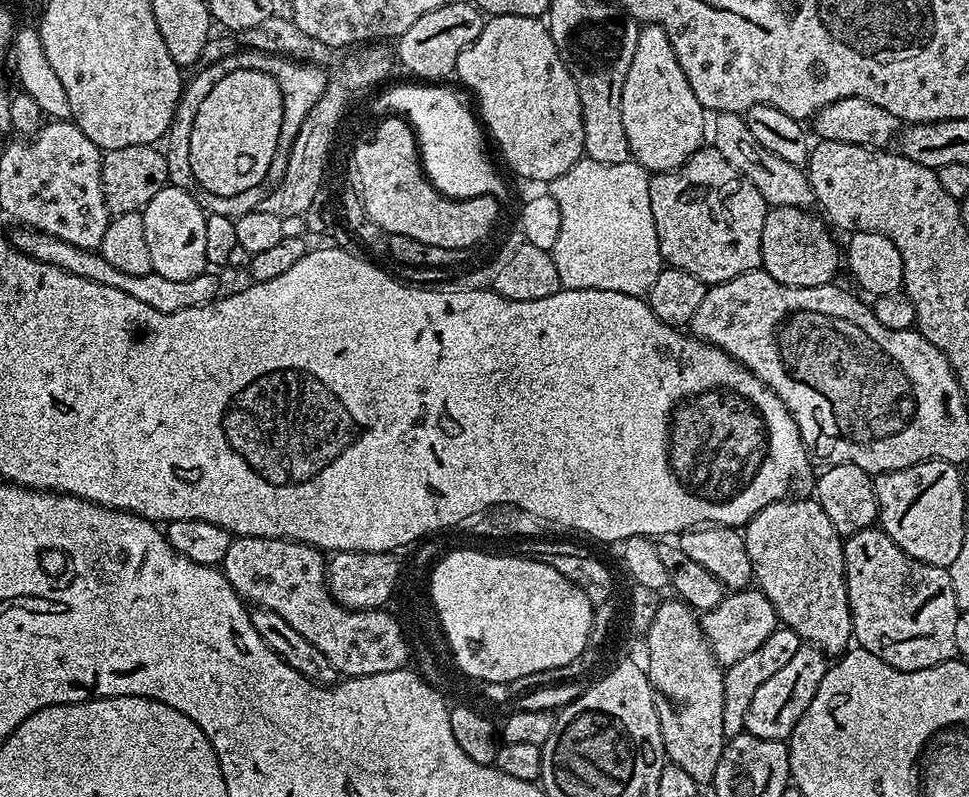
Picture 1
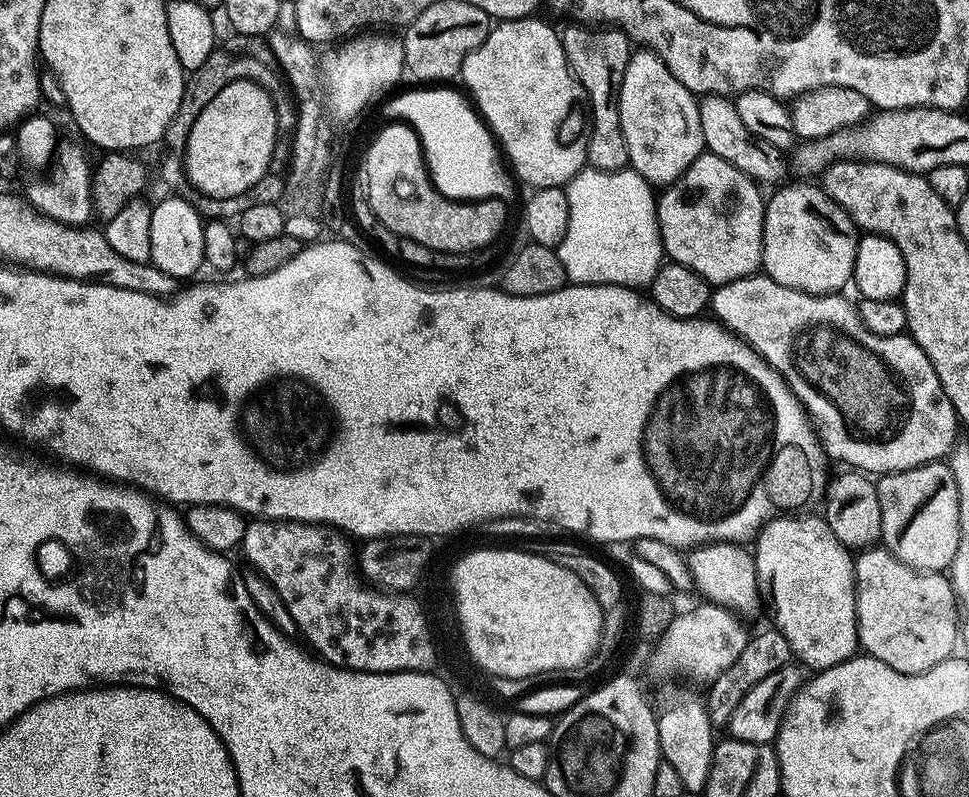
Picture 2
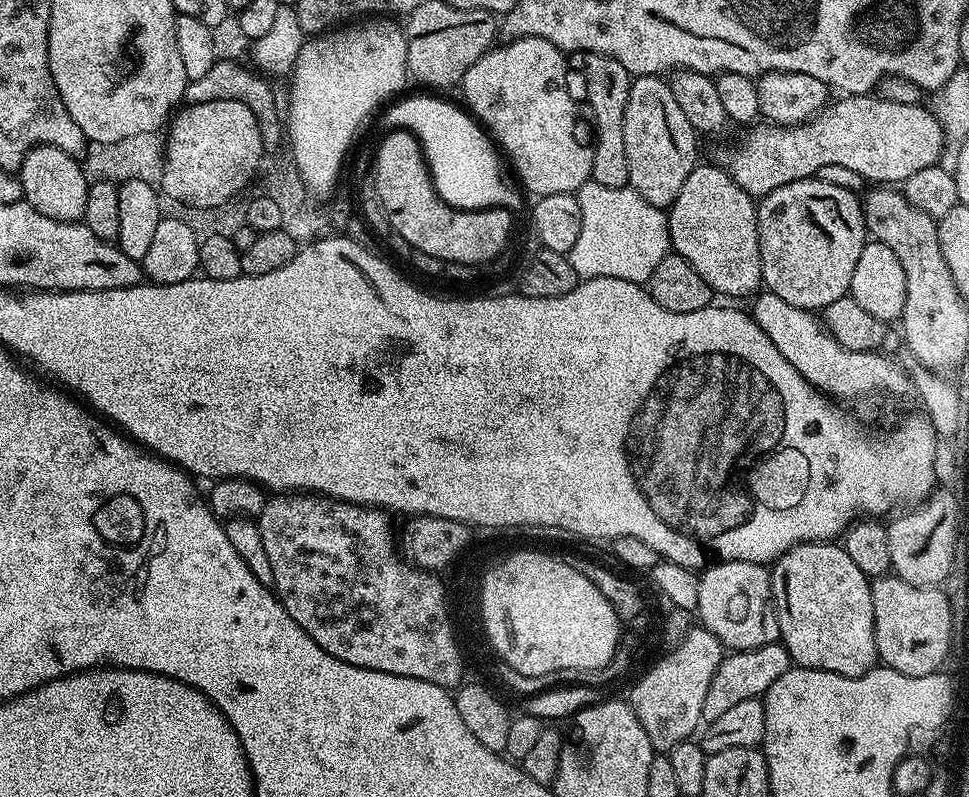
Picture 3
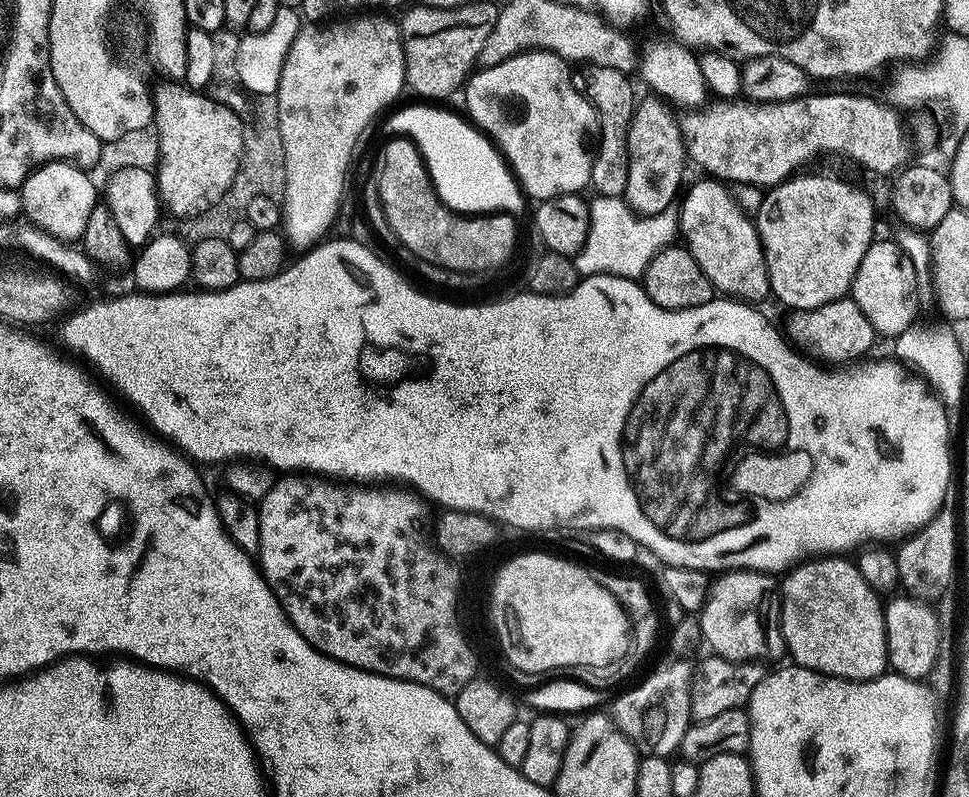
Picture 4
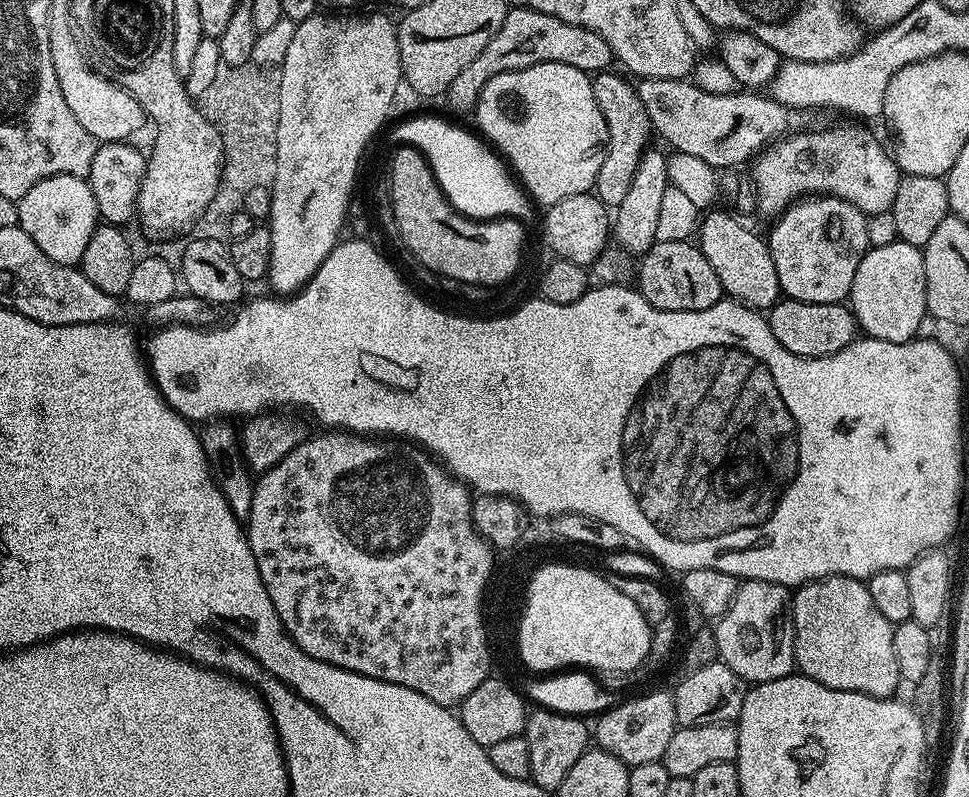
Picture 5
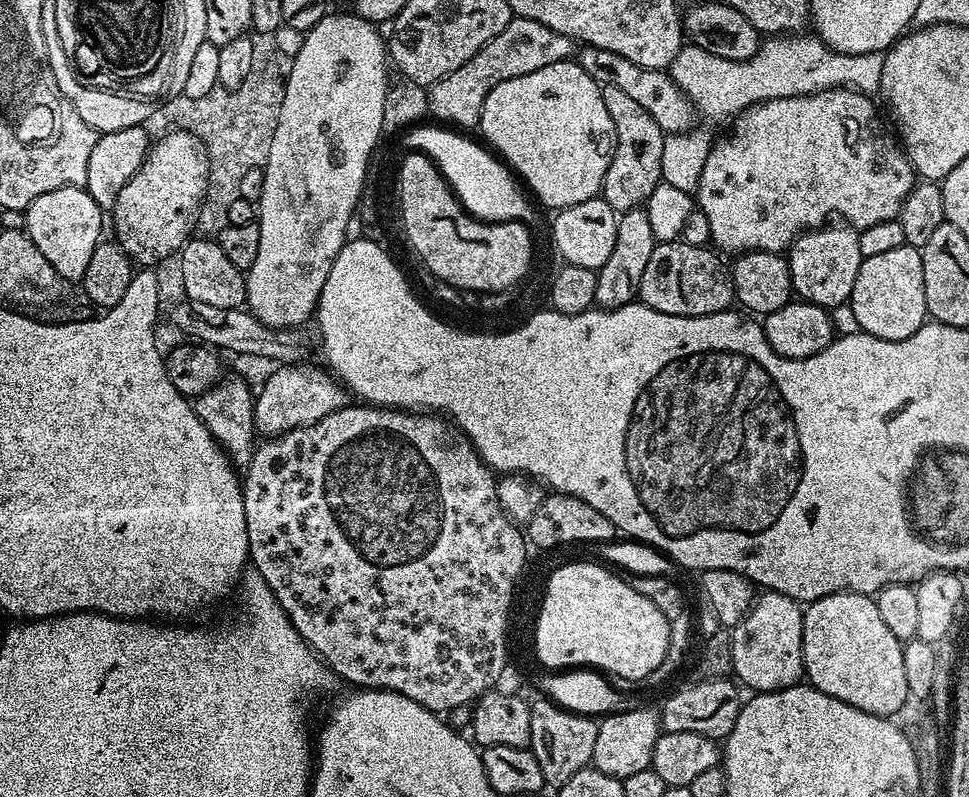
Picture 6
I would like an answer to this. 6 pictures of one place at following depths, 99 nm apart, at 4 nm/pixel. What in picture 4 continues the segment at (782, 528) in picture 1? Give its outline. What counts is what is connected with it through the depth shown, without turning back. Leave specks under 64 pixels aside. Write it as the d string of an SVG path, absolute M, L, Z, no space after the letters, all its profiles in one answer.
M813 558L799 564L783 577L779 590L780 629L787 655L792 655L796 663L793 665L809 672L821 672L825 678L837 680L879 680L885 675L889 667L885 605L877 592L868 585L866 578L862 578L851 559Z

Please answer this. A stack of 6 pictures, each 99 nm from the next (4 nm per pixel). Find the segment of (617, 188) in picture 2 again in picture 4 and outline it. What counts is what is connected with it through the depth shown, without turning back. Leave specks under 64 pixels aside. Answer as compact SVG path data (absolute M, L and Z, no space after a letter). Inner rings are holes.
M596 196L591 201L590 230L582 250L576 253L574 263L577 273L585 276L621 276L627 280L639 281L648 263L663 248L675 245L680 236L680 214L675 207L662 210L653 216L639 217L631 208L621 206L612 220L611 196ZM612 236L616 241L612 244Z

